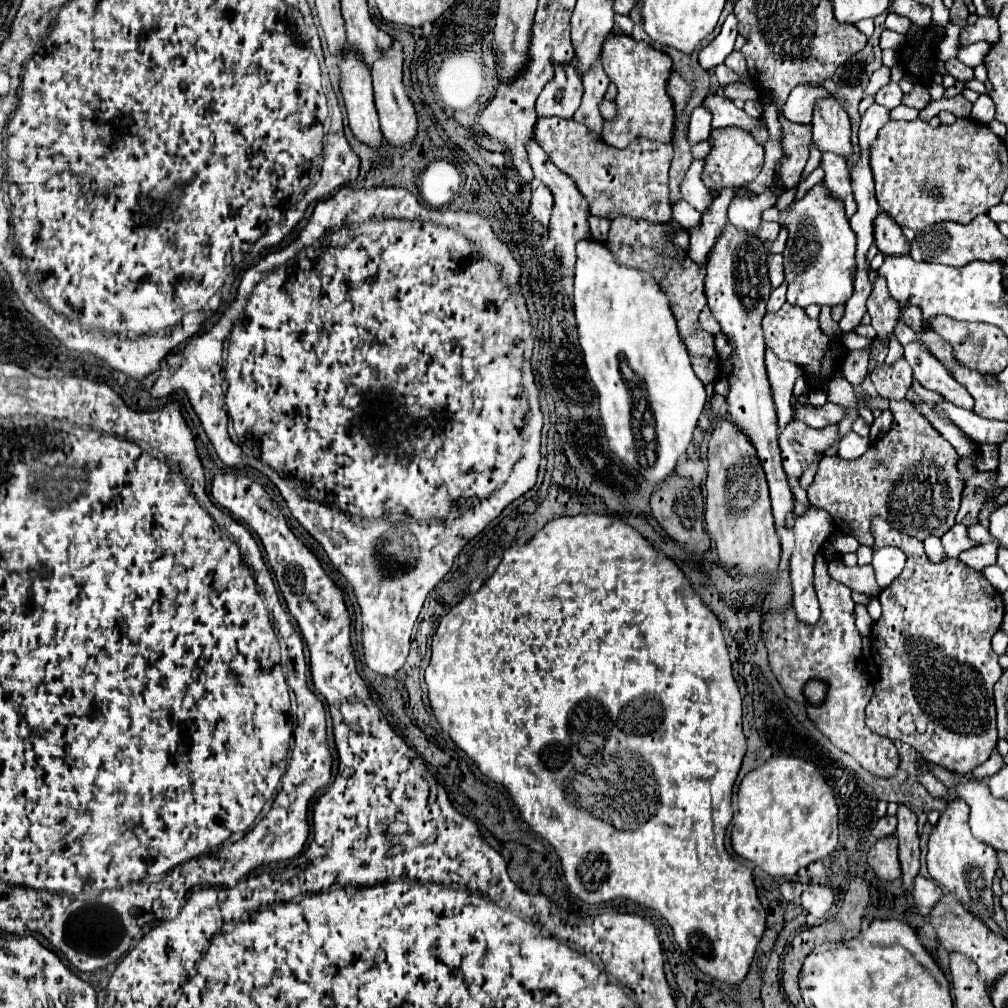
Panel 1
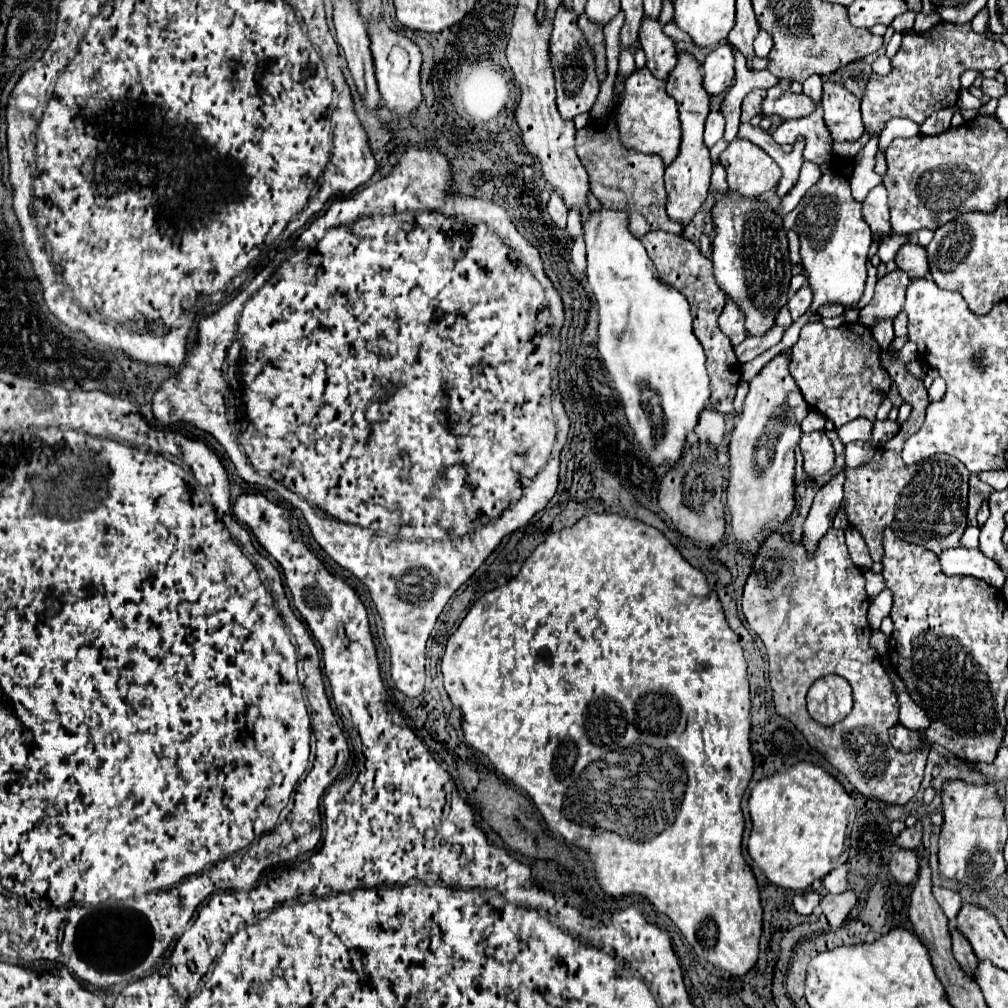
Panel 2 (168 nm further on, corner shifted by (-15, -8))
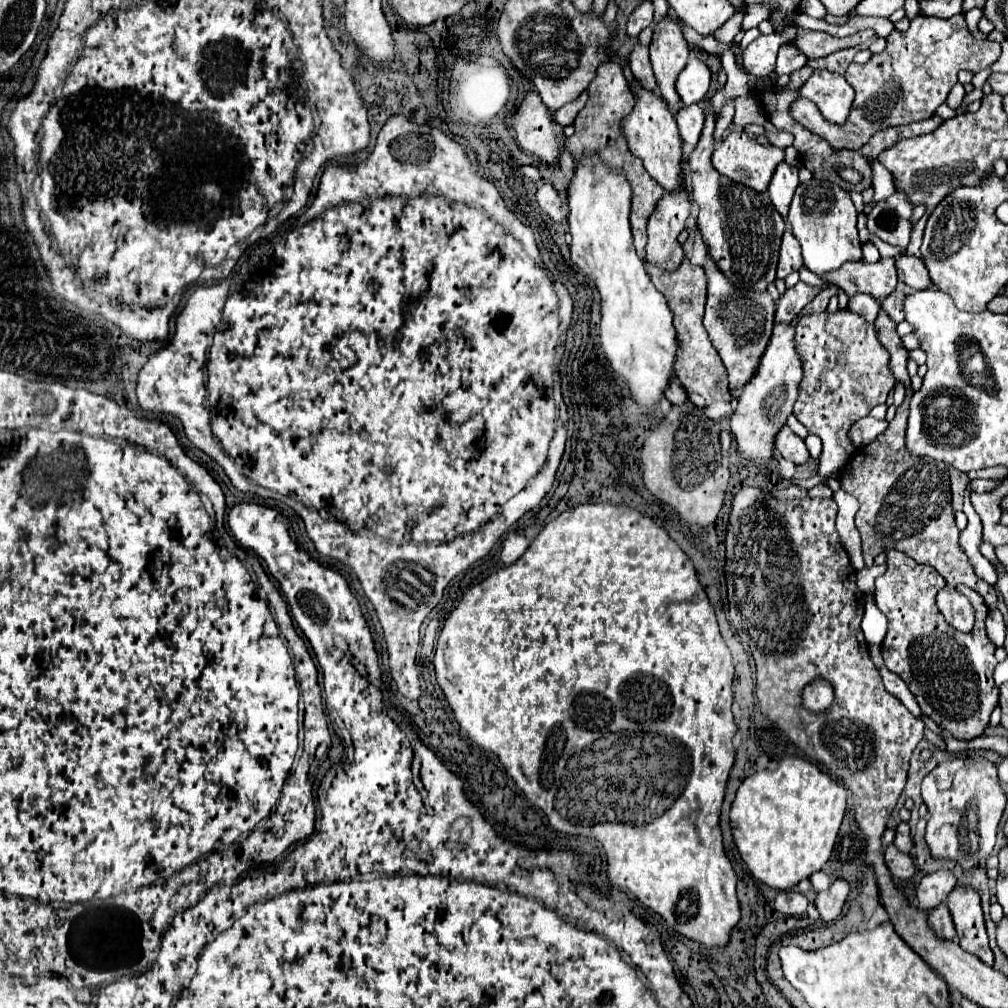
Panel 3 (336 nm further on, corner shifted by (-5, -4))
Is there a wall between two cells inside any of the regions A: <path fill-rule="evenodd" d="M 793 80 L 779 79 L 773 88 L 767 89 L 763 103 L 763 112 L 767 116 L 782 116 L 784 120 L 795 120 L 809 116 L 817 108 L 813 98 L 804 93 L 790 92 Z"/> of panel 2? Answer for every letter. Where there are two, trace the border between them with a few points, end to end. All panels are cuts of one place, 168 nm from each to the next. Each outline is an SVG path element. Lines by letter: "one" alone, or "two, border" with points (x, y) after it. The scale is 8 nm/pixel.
A: one

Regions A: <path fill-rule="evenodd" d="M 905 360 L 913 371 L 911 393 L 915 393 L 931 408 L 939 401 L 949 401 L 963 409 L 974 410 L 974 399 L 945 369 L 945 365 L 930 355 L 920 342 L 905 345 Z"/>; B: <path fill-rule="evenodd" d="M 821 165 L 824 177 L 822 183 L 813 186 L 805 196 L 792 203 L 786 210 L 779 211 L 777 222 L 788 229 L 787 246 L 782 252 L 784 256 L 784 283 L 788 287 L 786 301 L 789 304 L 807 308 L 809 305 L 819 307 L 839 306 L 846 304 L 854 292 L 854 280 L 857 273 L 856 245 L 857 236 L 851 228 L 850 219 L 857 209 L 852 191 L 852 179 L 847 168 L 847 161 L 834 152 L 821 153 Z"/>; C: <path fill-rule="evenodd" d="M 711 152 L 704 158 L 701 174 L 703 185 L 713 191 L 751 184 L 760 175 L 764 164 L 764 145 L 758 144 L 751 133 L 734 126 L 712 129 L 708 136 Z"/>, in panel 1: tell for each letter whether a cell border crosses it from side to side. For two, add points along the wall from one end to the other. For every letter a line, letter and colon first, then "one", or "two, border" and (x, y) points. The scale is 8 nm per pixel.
A: two, border (913, 377), (924, 387), (930, 390), (934, 389), (947, 400)
B: two, border (822, 182), (828, 193), (841, 201), (844, 213), (849, 219)
C: one

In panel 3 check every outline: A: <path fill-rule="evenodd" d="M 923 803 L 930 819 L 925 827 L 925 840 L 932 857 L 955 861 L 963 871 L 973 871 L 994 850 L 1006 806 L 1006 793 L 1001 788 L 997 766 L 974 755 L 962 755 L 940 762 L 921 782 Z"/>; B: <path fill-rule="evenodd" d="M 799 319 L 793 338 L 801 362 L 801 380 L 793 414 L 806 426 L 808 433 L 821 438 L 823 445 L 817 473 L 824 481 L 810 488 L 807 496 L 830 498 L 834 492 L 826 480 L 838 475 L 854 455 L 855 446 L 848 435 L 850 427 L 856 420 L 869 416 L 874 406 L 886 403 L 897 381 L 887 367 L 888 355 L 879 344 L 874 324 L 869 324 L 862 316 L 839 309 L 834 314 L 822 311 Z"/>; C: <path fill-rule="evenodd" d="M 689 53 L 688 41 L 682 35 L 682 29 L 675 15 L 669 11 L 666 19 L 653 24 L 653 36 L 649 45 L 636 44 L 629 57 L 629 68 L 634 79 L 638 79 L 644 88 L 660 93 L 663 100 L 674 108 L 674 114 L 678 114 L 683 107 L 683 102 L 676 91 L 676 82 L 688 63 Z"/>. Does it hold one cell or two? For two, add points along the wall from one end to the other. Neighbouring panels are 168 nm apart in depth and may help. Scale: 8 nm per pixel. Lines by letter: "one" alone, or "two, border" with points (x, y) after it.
A: one
B: one
C: two, border (649, 45), (649, 59), (657, 90)

